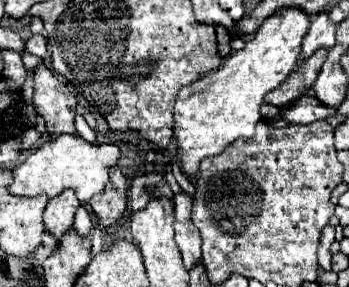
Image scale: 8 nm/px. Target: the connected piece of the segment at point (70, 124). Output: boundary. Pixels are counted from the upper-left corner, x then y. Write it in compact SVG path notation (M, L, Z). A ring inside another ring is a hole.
M42 63L38 69L36 69L36 75L34 75L34 109L36 113L46 121L46 133L50 137L58 137L62 133L70 133L70 135L80 135L74 127L74 117L76 117L76 97L74 93L68 89L66 83L62 83L64 79L56 79L56 75Z

